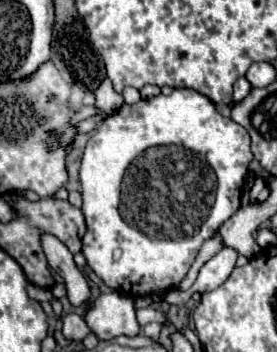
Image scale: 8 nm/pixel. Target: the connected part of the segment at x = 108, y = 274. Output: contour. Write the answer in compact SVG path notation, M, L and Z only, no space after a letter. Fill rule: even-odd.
M176 88L170 96L160 94L156 98L140 100L136 104L122 104L90 136L90 140L86 144L86 150L84 150L84 156L82 156L80 182L82 182L82 198L84 198L82 212L84 212L84 218L86 218L86 234L82 236L82 254L86 256L88 266L92 266L94 274L108 288L118 290L122 294L128 294L132 298L138 298L138 296L144 296L144 294L154 294L158 290L172 290L172 288L176 288L182 282L182 278L186 276L188 268L192 266L192 262L194 262L200 246L208 238L212 238L218 232L218 228L240 208L240 192L242 192L242 186L244 186L244 176L248 172L250 160L252 160L252 152L250 152L250 138L248 138L246 130L242 126L236 126L236 122L232 122L230 118L220 116L218 110L216 110L216 106L206 96L198 94L196 90ZM154 146L180 146L180 150L148 150L148 148L154 148Z

